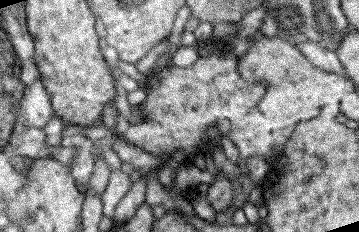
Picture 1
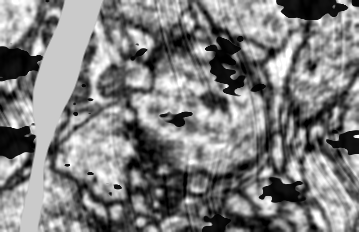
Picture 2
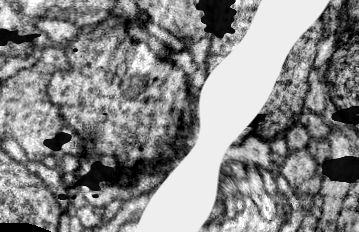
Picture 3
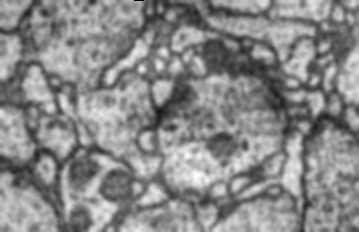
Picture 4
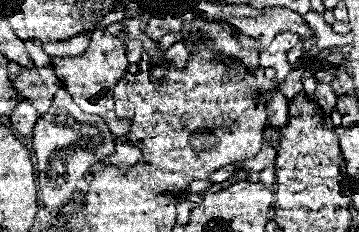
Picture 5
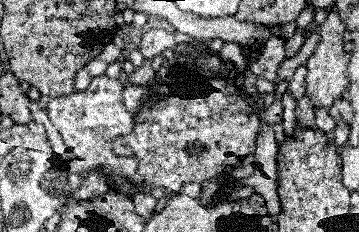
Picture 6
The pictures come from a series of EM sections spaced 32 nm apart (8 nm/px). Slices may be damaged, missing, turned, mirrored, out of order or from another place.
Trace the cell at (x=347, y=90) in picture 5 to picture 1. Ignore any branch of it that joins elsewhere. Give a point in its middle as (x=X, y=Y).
(x=20, y=161)

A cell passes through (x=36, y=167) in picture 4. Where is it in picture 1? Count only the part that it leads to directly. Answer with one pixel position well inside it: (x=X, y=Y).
(x=358, y=15)

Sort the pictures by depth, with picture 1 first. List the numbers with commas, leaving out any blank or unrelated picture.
1, 2, 6, 4, 3, 5

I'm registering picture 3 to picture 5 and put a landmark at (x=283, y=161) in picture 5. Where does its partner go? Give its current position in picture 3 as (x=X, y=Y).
(x=210, y=62)

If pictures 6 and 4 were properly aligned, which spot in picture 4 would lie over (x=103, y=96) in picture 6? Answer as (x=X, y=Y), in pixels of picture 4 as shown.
(x=132, y=92)

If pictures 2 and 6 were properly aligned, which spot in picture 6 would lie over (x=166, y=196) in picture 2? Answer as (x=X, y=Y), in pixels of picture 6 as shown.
(x=178, y=52)

